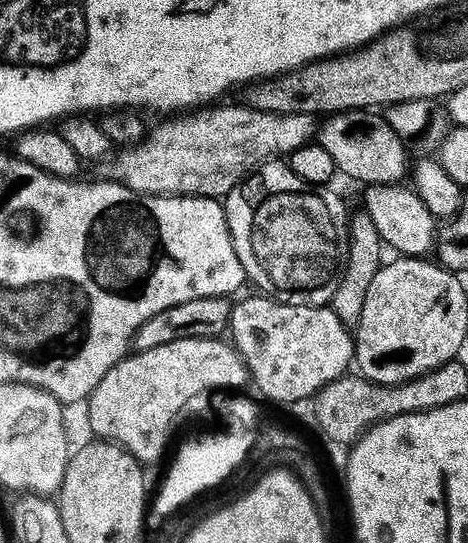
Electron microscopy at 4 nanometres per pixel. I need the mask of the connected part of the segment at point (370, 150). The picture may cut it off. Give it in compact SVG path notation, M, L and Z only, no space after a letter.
M355 110L353 112L339 112L330 114L321 121L316 132L316 140L320 148L326 151L334 160L334 167L339 173L351 176L354 180L359 180L362 186L371 184L398 184L405 181L408 176L408 160L406 164L407 141L392 130L392 126L386 121L385 115L375 114L370 110Z

